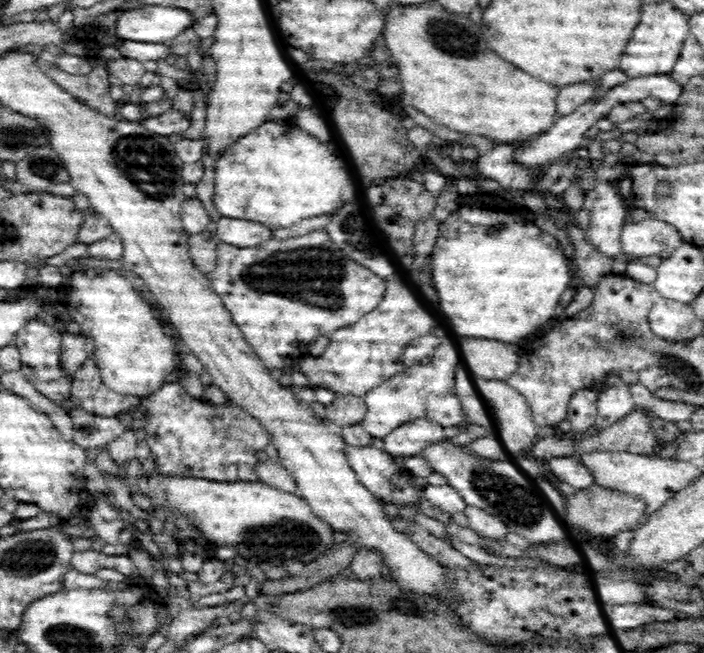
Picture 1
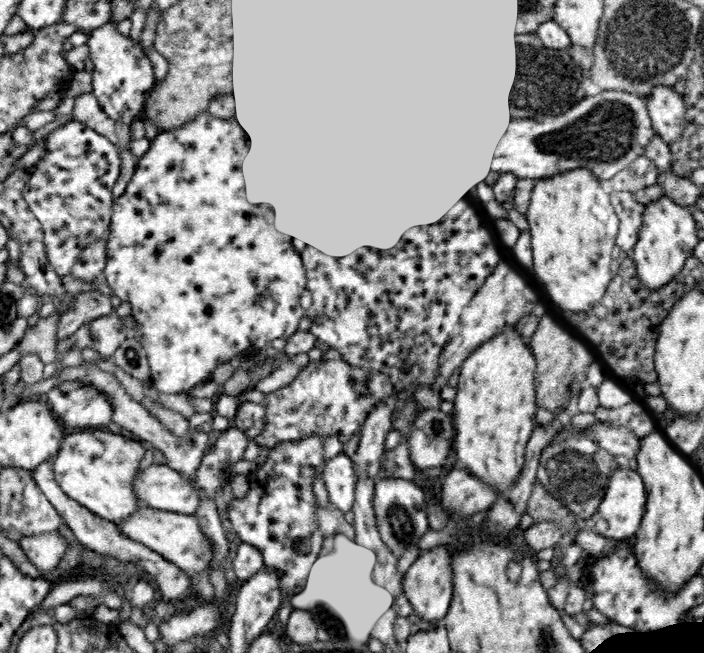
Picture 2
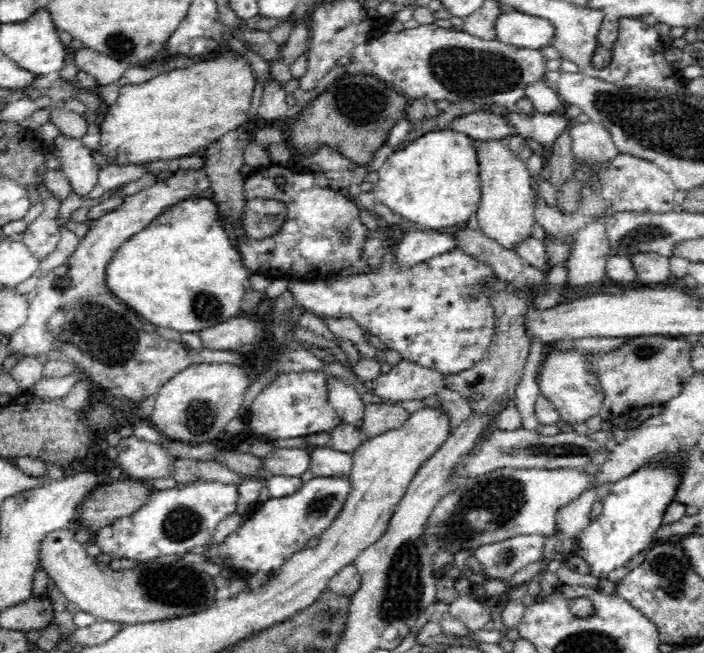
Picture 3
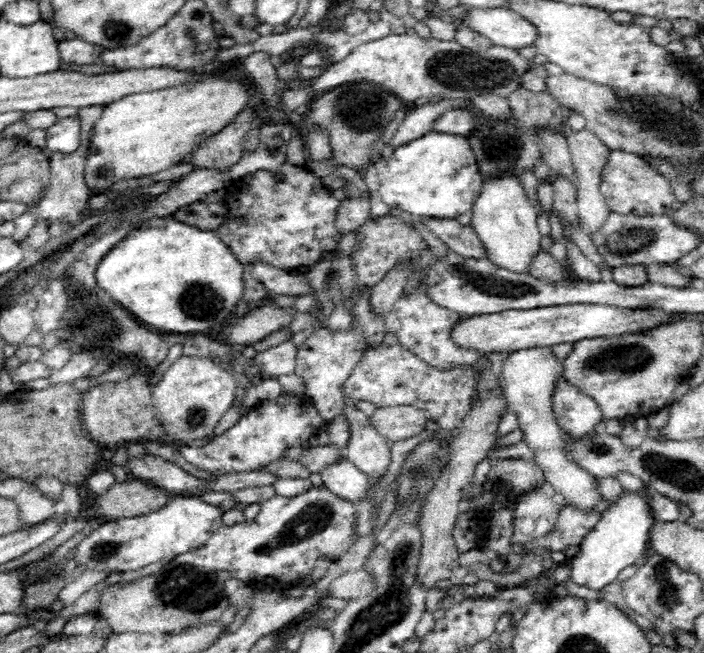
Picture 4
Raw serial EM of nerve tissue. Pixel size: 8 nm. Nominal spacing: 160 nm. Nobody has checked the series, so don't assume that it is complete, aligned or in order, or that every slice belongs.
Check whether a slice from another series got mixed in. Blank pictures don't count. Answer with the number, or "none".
2

